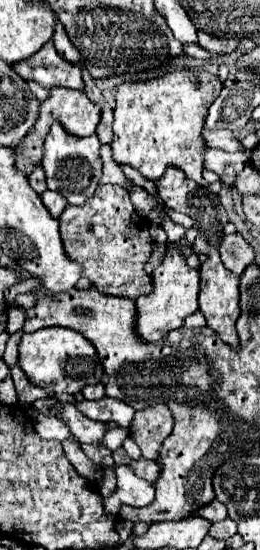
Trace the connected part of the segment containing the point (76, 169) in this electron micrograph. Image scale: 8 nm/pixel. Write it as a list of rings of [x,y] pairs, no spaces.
[[[52,123],[50,133],[44,139],[44,157],[42,167],[46,173],[48,189],[62,193],[70,205],[82,205],[88,197],[98,189],[98,179],[102,175],[102,159],[100,159],[100,141],[96,135],[76,137],[70,135],[62,123]]]

